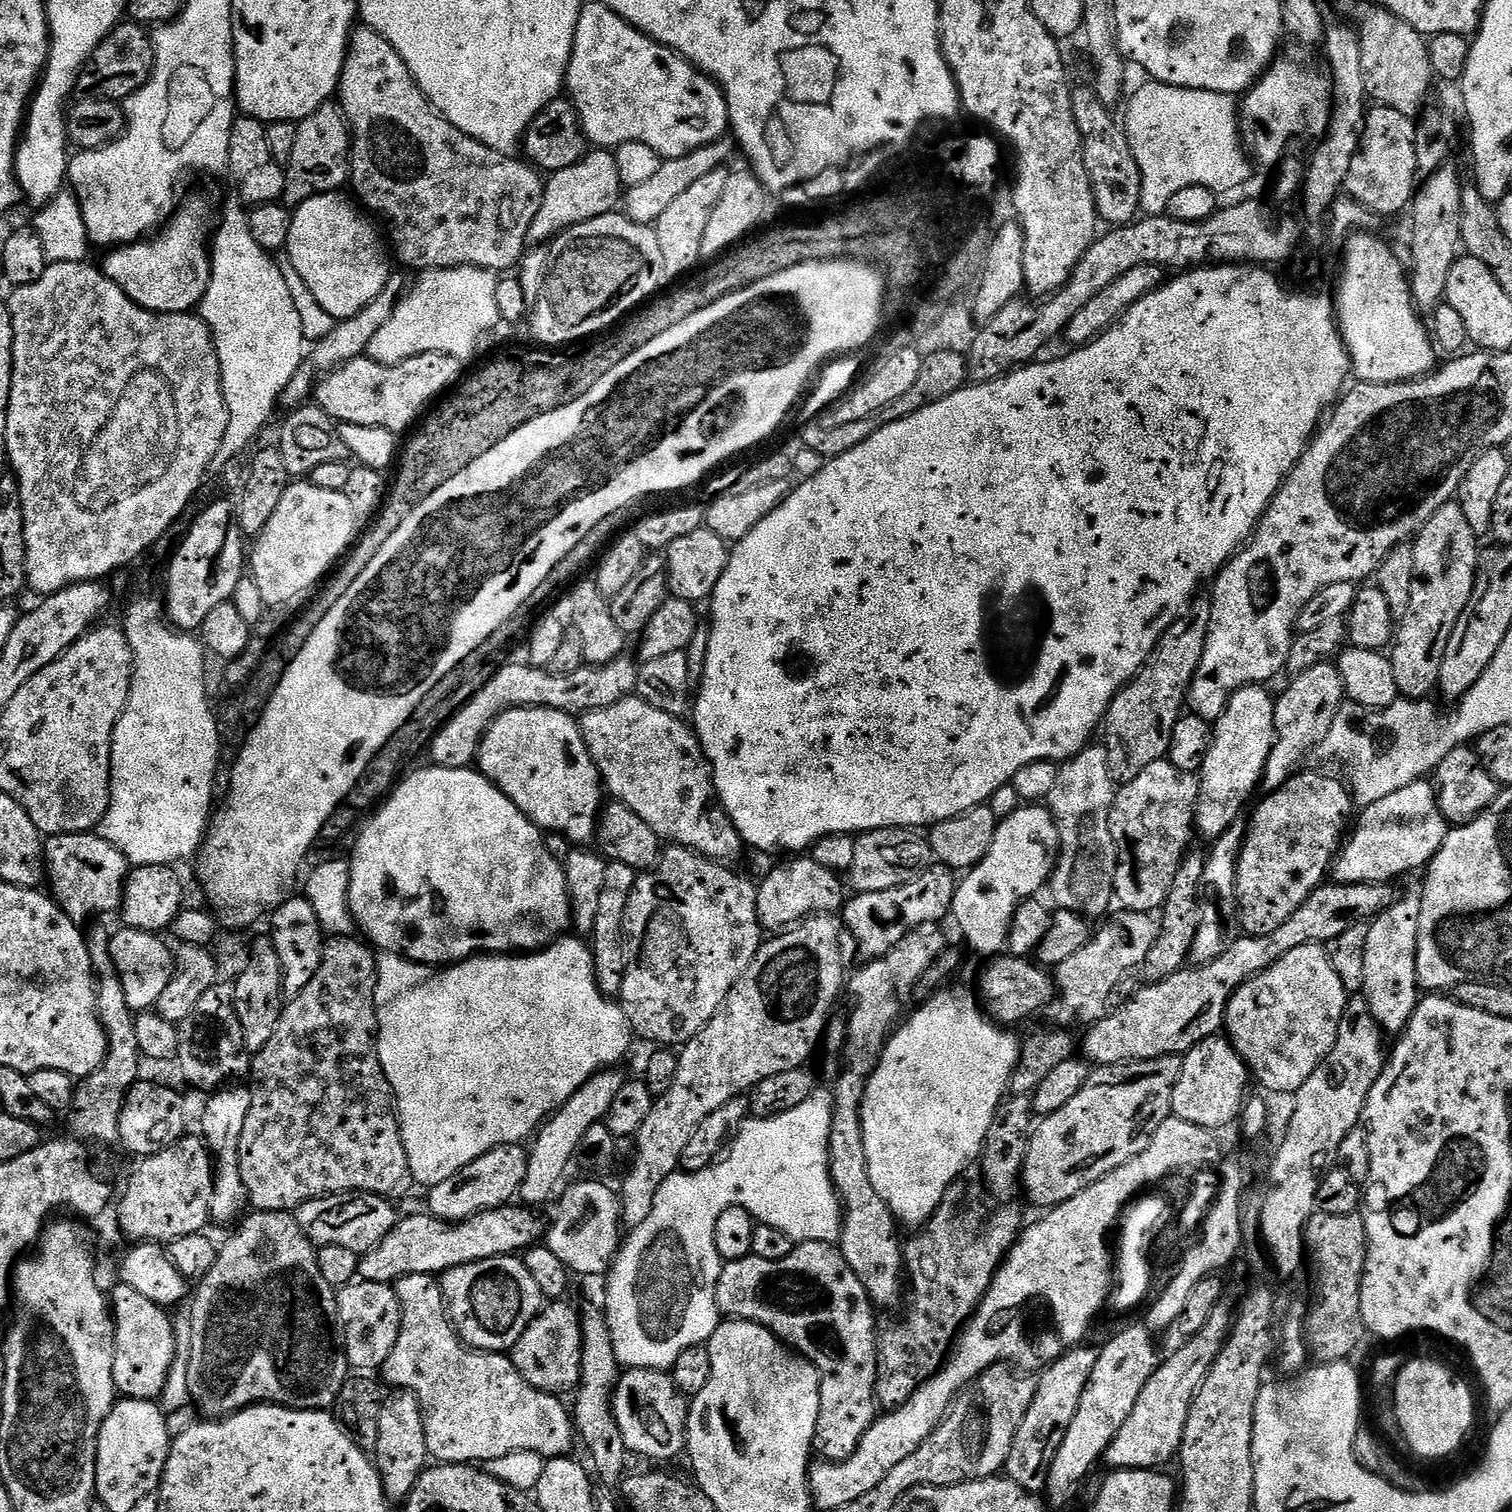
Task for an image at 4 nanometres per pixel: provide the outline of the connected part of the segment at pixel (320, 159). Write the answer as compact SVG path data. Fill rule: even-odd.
M335 103L323 104L314 114L310 114L306 119L296 124L298 138L294 141L294 151L290 154L290 162L286 165L284 177L286 186L284 187L283 203L295 206L304 200L309 200L312 196L317 196L323 192L335 192L343 189L343 184L347 185L350 180L352 170L352 133L350 125L344 119L344 113Z

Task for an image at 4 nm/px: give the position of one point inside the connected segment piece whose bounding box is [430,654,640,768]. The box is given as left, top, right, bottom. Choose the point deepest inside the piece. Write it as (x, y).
(595, 686)

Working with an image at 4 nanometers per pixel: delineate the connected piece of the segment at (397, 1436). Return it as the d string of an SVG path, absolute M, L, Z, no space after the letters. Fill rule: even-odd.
M392 1390L385 1395L382 1418L378 1421L378 1446L374 1453L374 1463L380 1474L384 1495L392 1502L407 1500L418 1478L429 1467L424 1415L413 1392Z

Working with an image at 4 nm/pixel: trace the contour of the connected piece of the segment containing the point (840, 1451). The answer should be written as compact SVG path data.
M817 1240L797 1243L796 1249L778 1262L750 1255L741 1260L727 1261L723 1267L715 1277L717 1307L725 1317L766 1326L816 1367L816 1373L820 1375L820 1409L812 1447L819 1459L845 1460L878 1415L875 1394L878 1323L872 1317L873 1302L862 1282L858 1282L858 1274L850 1270L850 1262L846 1262L835 1243L823 1244Z

